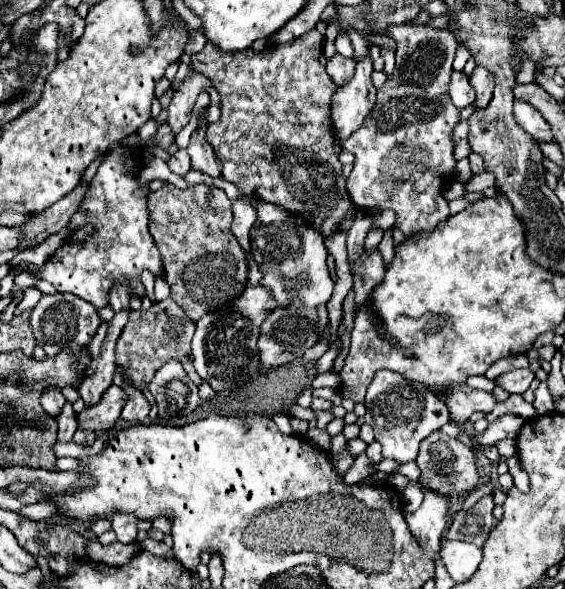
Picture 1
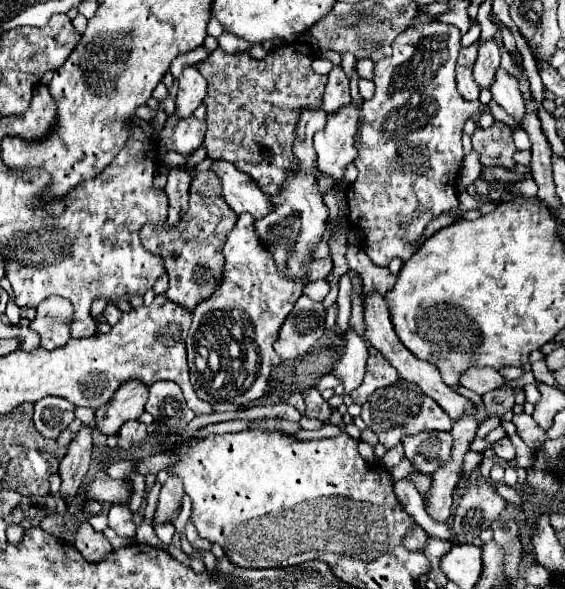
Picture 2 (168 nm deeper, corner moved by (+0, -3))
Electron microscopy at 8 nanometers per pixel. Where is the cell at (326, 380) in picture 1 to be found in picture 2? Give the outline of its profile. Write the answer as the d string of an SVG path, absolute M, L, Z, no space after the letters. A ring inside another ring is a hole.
M350 326L344 336L344 352L332 366L332 372L340 378L346 394L350 394L362 382L366 358L368 358L368 344Z

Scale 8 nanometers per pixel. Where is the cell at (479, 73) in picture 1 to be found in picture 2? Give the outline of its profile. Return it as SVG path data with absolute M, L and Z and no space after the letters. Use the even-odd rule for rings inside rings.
M488 40L478 48L478 60L474 64L474 80L480 88L488 88L492 84L492 74L500 66L500 50L498 46Z

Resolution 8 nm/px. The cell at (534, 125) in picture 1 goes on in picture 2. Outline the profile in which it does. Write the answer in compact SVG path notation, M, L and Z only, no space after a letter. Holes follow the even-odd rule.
M498 68L496 80L490 86L490 92L492 92L492 100L498 102L508 112L508 116L512 116L518 122L518 126L522 126L526 106L524 106L522 92L518 88L518 80L514 76L510 76L506 70Z

